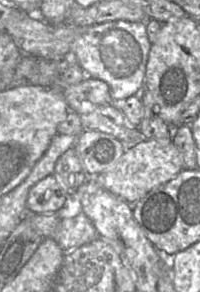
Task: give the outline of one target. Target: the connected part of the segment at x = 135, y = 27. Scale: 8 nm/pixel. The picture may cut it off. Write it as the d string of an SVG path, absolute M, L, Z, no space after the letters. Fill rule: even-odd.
M109 21L87 27L73 42L71 58L89 78L105 82L113 100L119 104L131 96L136 96L144 88L151 45L144 22Z

